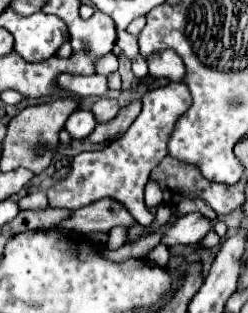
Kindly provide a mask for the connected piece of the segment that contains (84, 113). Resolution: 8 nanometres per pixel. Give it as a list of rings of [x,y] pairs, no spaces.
[[[77,108],[65,122],[65,130],[71,134],[71,138],[75,140],[83,140],[87,138],[93,130],[95,130],[95,118],[89,110],[81,110]]]

